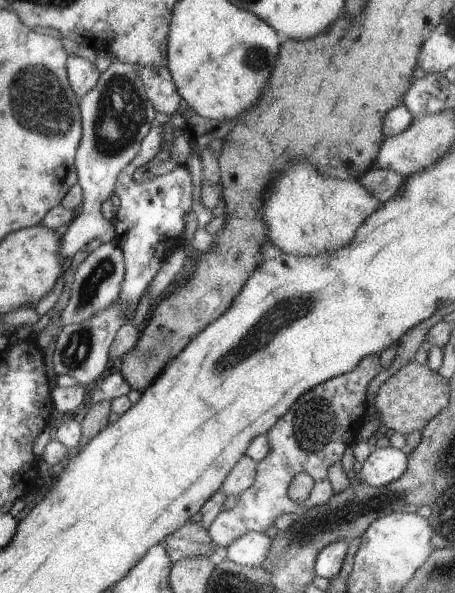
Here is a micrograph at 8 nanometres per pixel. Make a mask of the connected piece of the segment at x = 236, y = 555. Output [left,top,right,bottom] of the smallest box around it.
[225,532,271,567]

